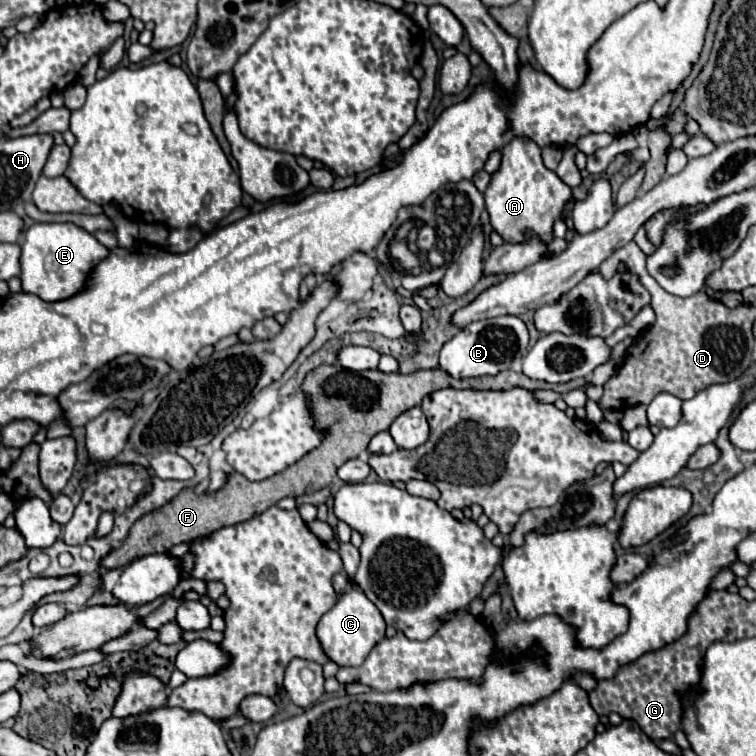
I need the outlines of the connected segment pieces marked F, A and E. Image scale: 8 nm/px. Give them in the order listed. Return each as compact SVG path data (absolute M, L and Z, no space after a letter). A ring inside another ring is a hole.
M324 366L324 372L316 372L312 376L360 376L360 380L376 380L376 396L368 396L368 404L370 408L360 408L352 398L348 396L326 396L324 404L314 412L318 426L328 430L326 440L322 442L322 446L318 446L316 450L308 452L300 462L292 464L290 468L286 468L284 472L260 480L260 482L250 482L246 480L242 474L238 472L230 472L230 478L226 482L226 486L222 486L214 496L208 494L200 494L196 496L192 492L192 488L184 488L172 502L168 502L166 506L146 512L130 530L126 542L122 542L120 548L116 548L110 556L106 556L102 560L102 566L108 570L126 566L128 562L144 556L144 554L160 554L170 550L174 544L180 542L188 542L192 538L200 538L206 536L214 530L220 530L224 526L232 526L238 522L246 522L258 514L262 514L266 508L274 506L280 498L284 496L300 496L300 494L310 494L316 490L326 488L332 478L336 476L338 464L344 464L346 460L358 458L366 448L368 442L372 440L372 436L376 436L378 432L384 432L390 428L390 424L406 410L420 406L422 398L428 396L430 392L442 390L442 388L474 388L474 390L510 390L510 388L526 388L530 392L534 390L554 390L558 394L564 394L564 390L556 384L546 384L540 380L530 380L524 374L506 370L500 372L496 376L482 376L482 378L466 378L466 380L454 380L450 374L446 374L444 370L418 370L414 374L384 374L380 370L362 370L362 372L350 372L346 368L338 368L338 366Z
M514 136L502 148L500 168L492 174L492 180L484 190L484 200L494 230L506 242L522 242L532 234L538 234L548 244L552 240L552 224L564 212L564 204L572 200L572 190L542 164L540 146L534 140Z
M46 222L32 224L24 234L24 242L20 250L22 250L20 254L22 292L36 294L46 302L68 300L70 296L76 296L78 292L82 292L86 288L90 272L96 268L96 264L100 264L110 254L110 250L104 248L90 232L70 222L68 224L46 224Z

